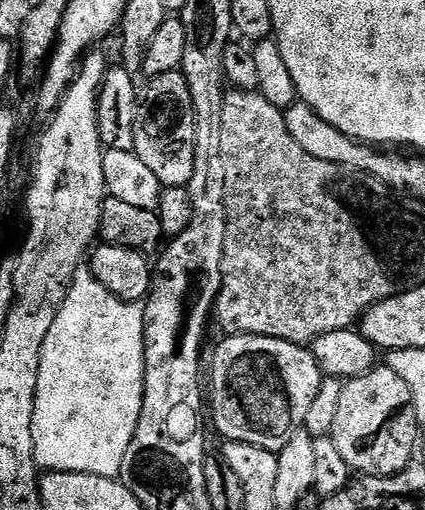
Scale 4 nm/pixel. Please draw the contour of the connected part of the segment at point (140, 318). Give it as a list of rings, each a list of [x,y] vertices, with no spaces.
[[[89,271],[74,278],[68,295],[60,307],[60,315],[56,315],[56,323],[52,323],[52,331],[48,331],[48,339],[44,339],[44,351],[40,355],[40,375],[36,383],[36,403],[32,415],[32,443],[34,444],[34,461],[39,470],[52,473],[87,473],[101,477],[117,478],[122,471],[124,455],[128,455],[128,447],[136,435],[136,427],[140,423],[140,411],[144,403],[144,308],[132,301],[122,301],[107,291]]]

